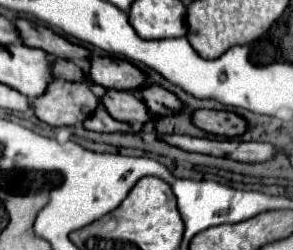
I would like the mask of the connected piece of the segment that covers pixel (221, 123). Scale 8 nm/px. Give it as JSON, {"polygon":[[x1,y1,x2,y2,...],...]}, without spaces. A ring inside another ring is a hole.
{"polygon":[[197,109,197,111,193,111,191,121,201,131,205,131,209,135,221,135,221,137,239,137,247,129,245,121,231,111]]}

